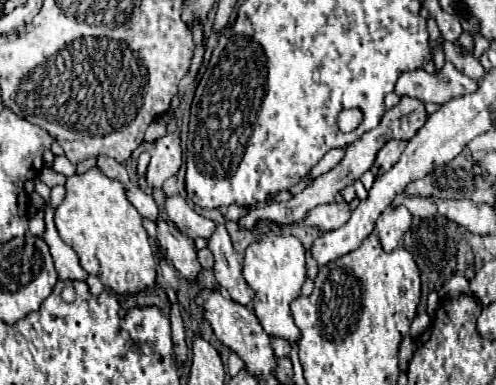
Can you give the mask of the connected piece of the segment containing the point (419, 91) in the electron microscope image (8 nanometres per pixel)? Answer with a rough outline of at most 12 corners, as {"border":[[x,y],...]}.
{"border":[[449,61],[435,75],[401,75],[395,93],[439,105],[473,93],[477,81]]}

